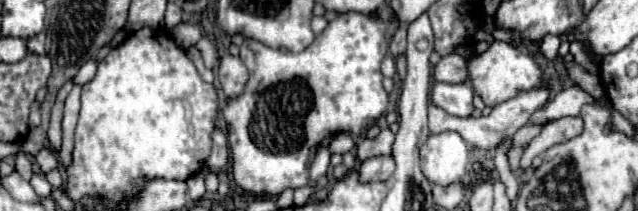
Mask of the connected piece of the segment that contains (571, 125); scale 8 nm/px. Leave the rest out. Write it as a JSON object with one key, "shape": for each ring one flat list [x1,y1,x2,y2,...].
{"shape":[[565,116,565,118,557,118,557,120,549,120,541,134,537,138,531,140,531,144,527,146,523,158,521,158,521,168,529,170,531,168,531,160,535,156,541,156,547,148,567,142,571,138,575,138,577,134,581,134,583,130,583,122,579,116]]}

